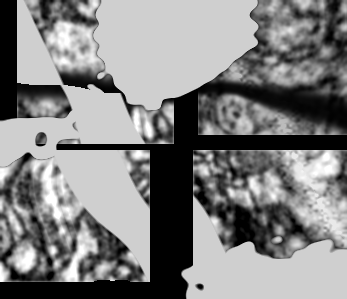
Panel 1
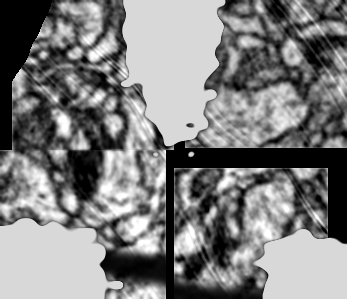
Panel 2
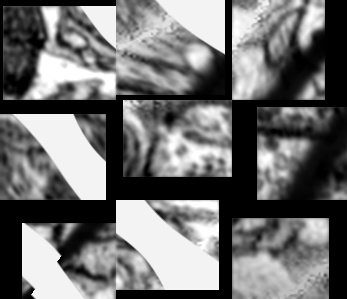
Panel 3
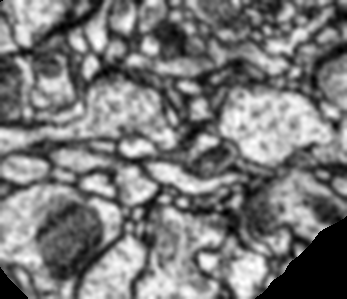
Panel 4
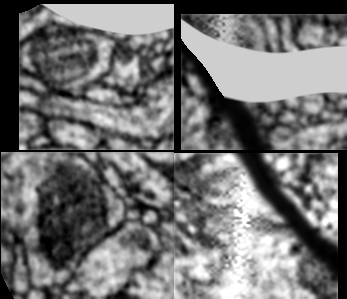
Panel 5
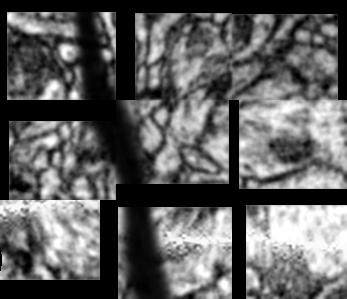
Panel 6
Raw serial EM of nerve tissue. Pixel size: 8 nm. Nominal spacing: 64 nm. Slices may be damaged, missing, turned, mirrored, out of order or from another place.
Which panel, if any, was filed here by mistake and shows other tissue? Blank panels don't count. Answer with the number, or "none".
3

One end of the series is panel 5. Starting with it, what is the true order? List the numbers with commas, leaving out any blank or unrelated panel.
5, 4, 6, 2, 1

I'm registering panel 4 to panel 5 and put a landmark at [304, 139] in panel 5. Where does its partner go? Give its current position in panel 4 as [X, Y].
[282, 47]

